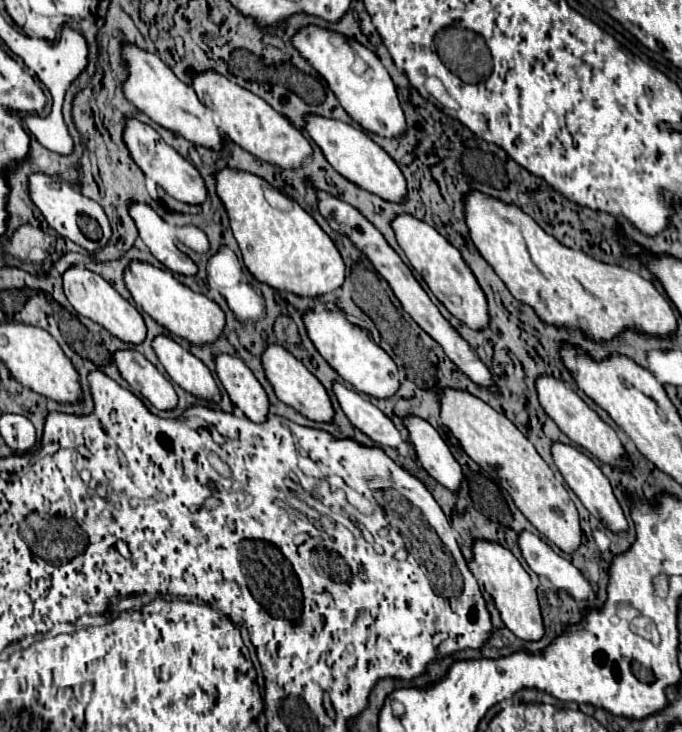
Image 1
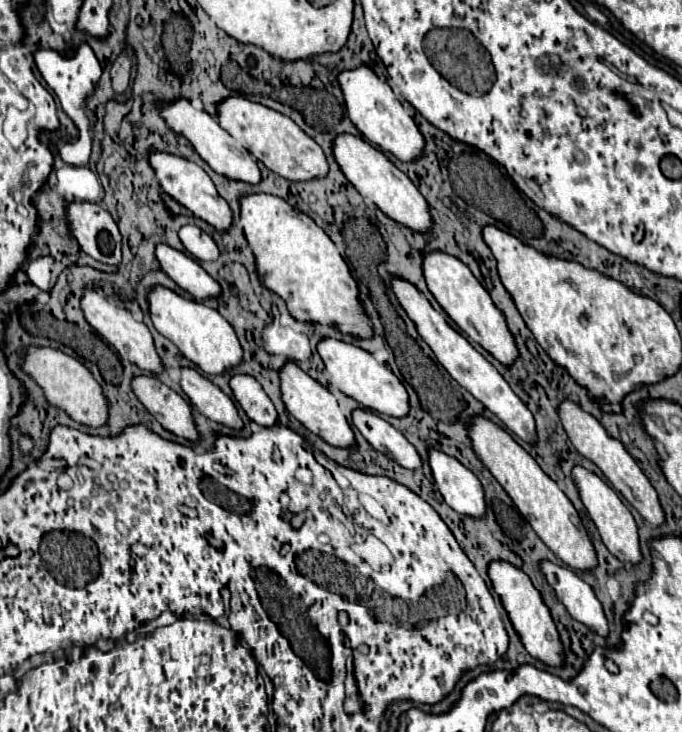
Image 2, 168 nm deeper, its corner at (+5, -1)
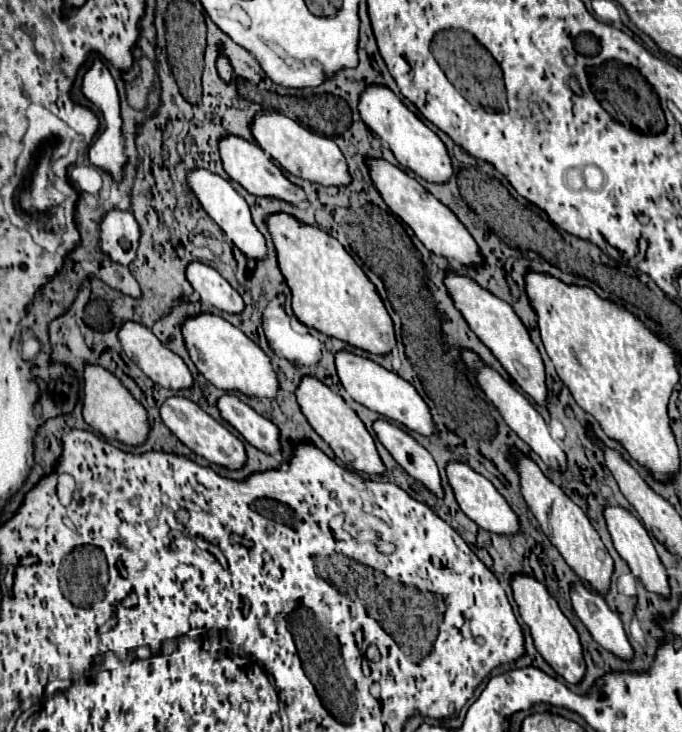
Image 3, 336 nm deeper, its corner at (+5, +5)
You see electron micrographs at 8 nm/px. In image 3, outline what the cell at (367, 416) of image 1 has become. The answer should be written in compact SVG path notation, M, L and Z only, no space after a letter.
M378 418L372 424L372 430L376 432L376 438L384 444L384 448L392 454L392 458L412 478L420 480L428 490L432 490L436 496L442 498L442 486L440 486L440 474L438 474L436 462L420 442L416 442L402 428L398 428L382 418Z

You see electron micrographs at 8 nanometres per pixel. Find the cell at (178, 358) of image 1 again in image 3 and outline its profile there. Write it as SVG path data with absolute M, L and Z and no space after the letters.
M226 392L218 398L216 408L220 410L220 416L232 424L246 442L256 446L258 450L264 450L268 454L276 454L280 450L280 432L278 428L256 414L248 404L244 404L234 394Z

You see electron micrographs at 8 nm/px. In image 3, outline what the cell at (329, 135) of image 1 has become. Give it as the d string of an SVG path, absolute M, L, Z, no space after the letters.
M368 158L366 166L370 170L370 180L372 180L374 188L378 190L378 194L382 196L386 206L414 230L418 240L428 250L432 250L448 260L456 260L460 264L482 264L478 246L476 246L474 238L468 234L468 230L464 228L464 224L438 198L434 198L424 186L420 186L416 178L408 176L404 170L400 170L398 166L390 164L384 158Z

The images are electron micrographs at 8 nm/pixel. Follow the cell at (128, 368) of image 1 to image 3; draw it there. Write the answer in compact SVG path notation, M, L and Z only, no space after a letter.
M170 396L160 406L160 416L162 416L162 422L172 430L172 434L176 434L180 438L182 444L186 444L192 452L204 456L208 462L214 462L214 464L220 464L226 468L240 468L246 462L244 444L234 434L230 434L220 422L216 422L212 416L208 416L192 400L184 398L184 396Z

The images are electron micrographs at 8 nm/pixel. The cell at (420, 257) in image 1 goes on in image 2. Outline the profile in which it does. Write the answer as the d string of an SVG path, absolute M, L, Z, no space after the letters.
M430 252L424 256L424 278L426 278L428 290L434 294L438 304L444 308L444 312L458 324L458 328L468 338L472 338L476 344L480 344L486 352L490 352L506 368L510 368L516 362L520 352L518 352L516 340L506 324L506 316L494 306L490 294L474 278L474 274L470 272L470 268L466 264L462 264L458 258L448 256L444 252Z

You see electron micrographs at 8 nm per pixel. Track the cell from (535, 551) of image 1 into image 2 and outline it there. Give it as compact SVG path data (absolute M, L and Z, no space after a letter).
M542 562L542 572L546 574L548 584L556 590L558 600L566 606L570 616L592 628L592 632L608 638L608 620L604 616L600 600L594 596L594 590L570 568Z

